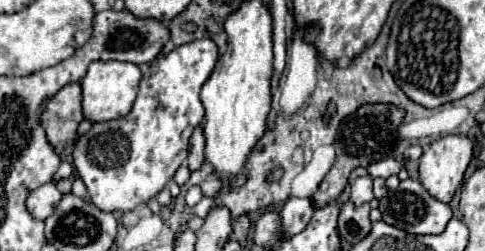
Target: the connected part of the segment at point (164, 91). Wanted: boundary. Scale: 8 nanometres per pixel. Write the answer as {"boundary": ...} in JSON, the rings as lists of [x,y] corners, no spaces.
{"boundary":[[[210,38],[194,40],[190,44],[174,48],[174,52],[158,60],[156,72],[150,72],[148,76],[142,78],[138,98],[128,116],[110,122],[94,122],[84,136],[76,138],[72,164],[88,190],[90,202],[96,208],[104,212],[114,212],[114,210],[130,212],[134,206],[154,198],[172,180],[174,172],[182,166],[182,162],[188,156],[188,140],[192,136],[192,130],[204,118],[200,88],[214,70],[216,60],[218,60],[218,48]]]}

